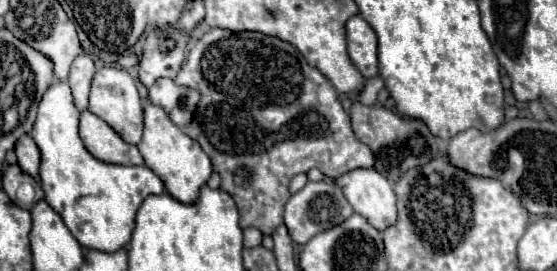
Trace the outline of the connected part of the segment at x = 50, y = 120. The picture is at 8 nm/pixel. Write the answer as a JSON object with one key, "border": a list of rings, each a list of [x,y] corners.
{"border":[[[53,82],[39,102],[33,140],[41,150],[41,188],[45,200],[63,218],[75,240],[85,248],[101,248],[101,252],[117,252],[131,240],[135,228],[135,212],[151,194],[163,194],[161,178],[147,166],[105,164],[93,158],[79,134],[79,110],[73,106],[67,82]]]}

